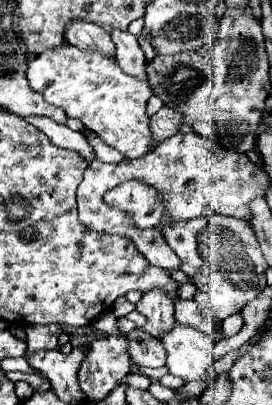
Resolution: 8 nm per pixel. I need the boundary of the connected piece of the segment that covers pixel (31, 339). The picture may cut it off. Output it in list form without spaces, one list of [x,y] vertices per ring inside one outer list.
[[[33,325],[27,329],[27,355],[31,355],[33,351],[41,351],[41,349],[55,349],[57,347],[57,339],[59,335],[65,335],[69,331],[65,331],[61,325]]]

